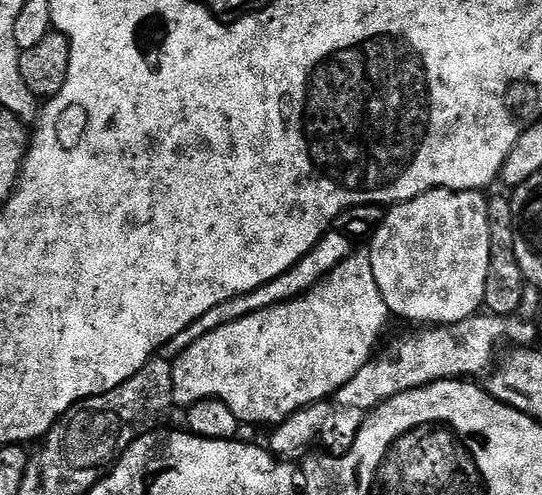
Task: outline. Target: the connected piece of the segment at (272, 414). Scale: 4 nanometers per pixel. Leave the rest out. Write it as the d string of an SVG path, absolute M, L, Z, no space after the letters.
M367 252L351 253L343 264L316 282L306 294L223 324L172 359L173 401L178 407L188 408L196 402L217 398L235 412L238 423L278 424L297 410L332 399L332 394L340 392L374 357L373 349L389 321L387 300L379 290L371 256Z

